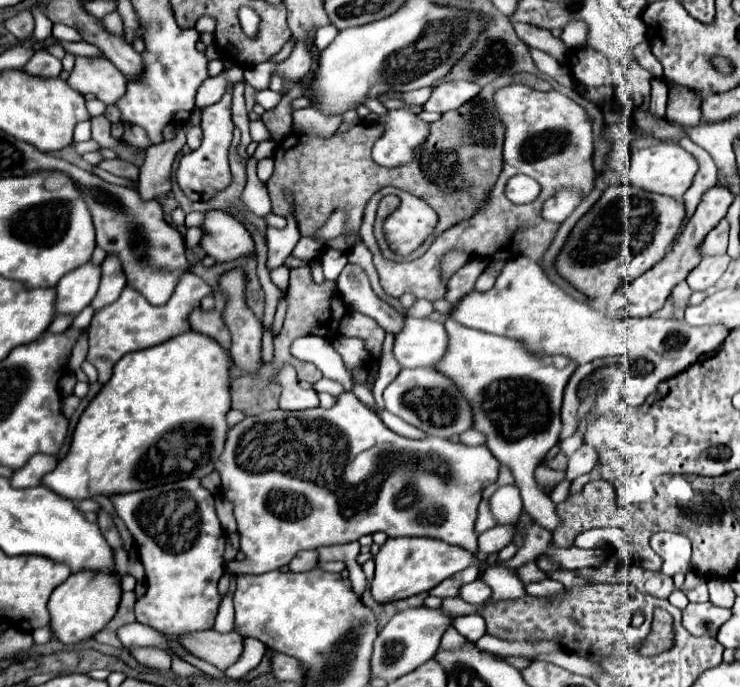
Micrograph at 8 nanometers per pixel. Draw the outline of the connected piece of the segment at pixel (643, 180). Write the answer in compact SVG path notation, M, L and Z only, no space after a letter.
M662 143L650 149L634 151L630 159L630 169L624 173L624 179L644 191L682 199L682 195L692 185L696 173L698 173L698 161L688 151L684 151L680 145L674 145L674 143Z

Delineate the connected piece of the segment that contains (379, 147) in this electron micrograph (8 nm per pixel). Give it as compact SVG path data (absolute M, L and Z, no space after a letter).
M410 109L388 111L380 119L378 115L370 113L368 119L380 121L386 127L384 135L376 141L372 149L374 161L384 167L398 167L408 163L408 159L414 157L414 149L420 147L428 137L428 123L424 123Z

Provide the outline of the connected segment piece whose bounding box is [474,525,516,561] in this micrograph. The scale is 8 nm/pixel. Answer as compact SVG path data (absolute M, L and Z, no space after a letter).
M496 525L488 531L484 531L480 537L478 537L478 545L480 545L480 551L477 551L474 556L479 561L486 561L488 556L493 553L504 549L516 535L516 527L514 525Z

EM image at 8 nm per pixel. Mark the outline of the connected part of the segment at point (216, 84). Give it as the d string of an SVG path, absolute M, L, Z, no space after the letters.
M232 67L230 71L222 71L218 77L210 77L210 79L206 79L202 85L200 85L200 89L198 89L198 95L196 95L196 105L198 107L208 107L208 105L214 105L216 101L220 101L220 97L224 95L224 91L226 91L226 85L228 83L238 83L238 81L242 81L244 77L242 77L242 67Z

